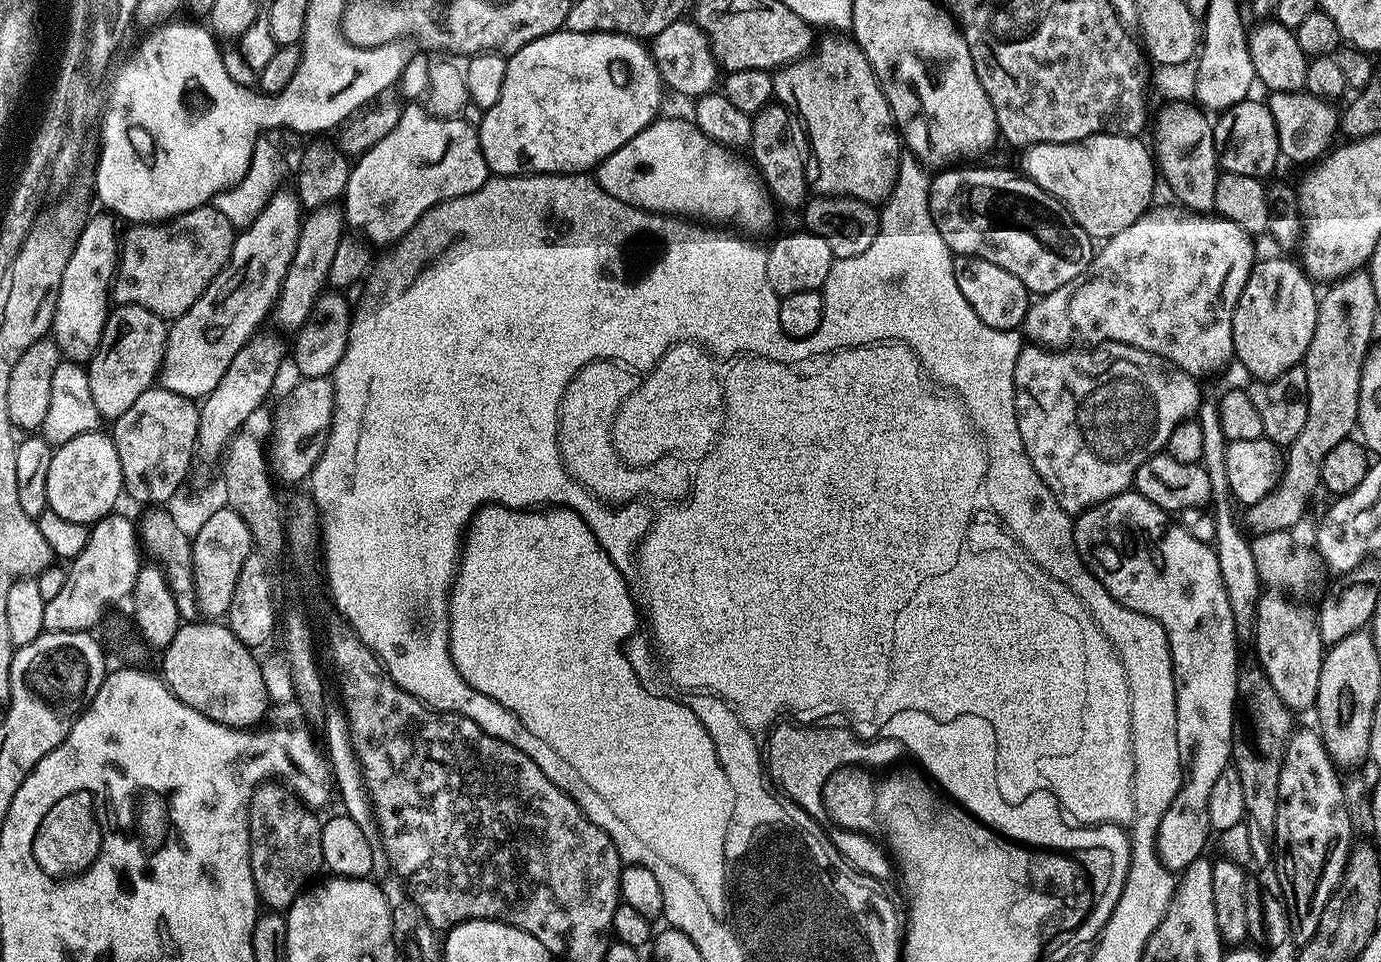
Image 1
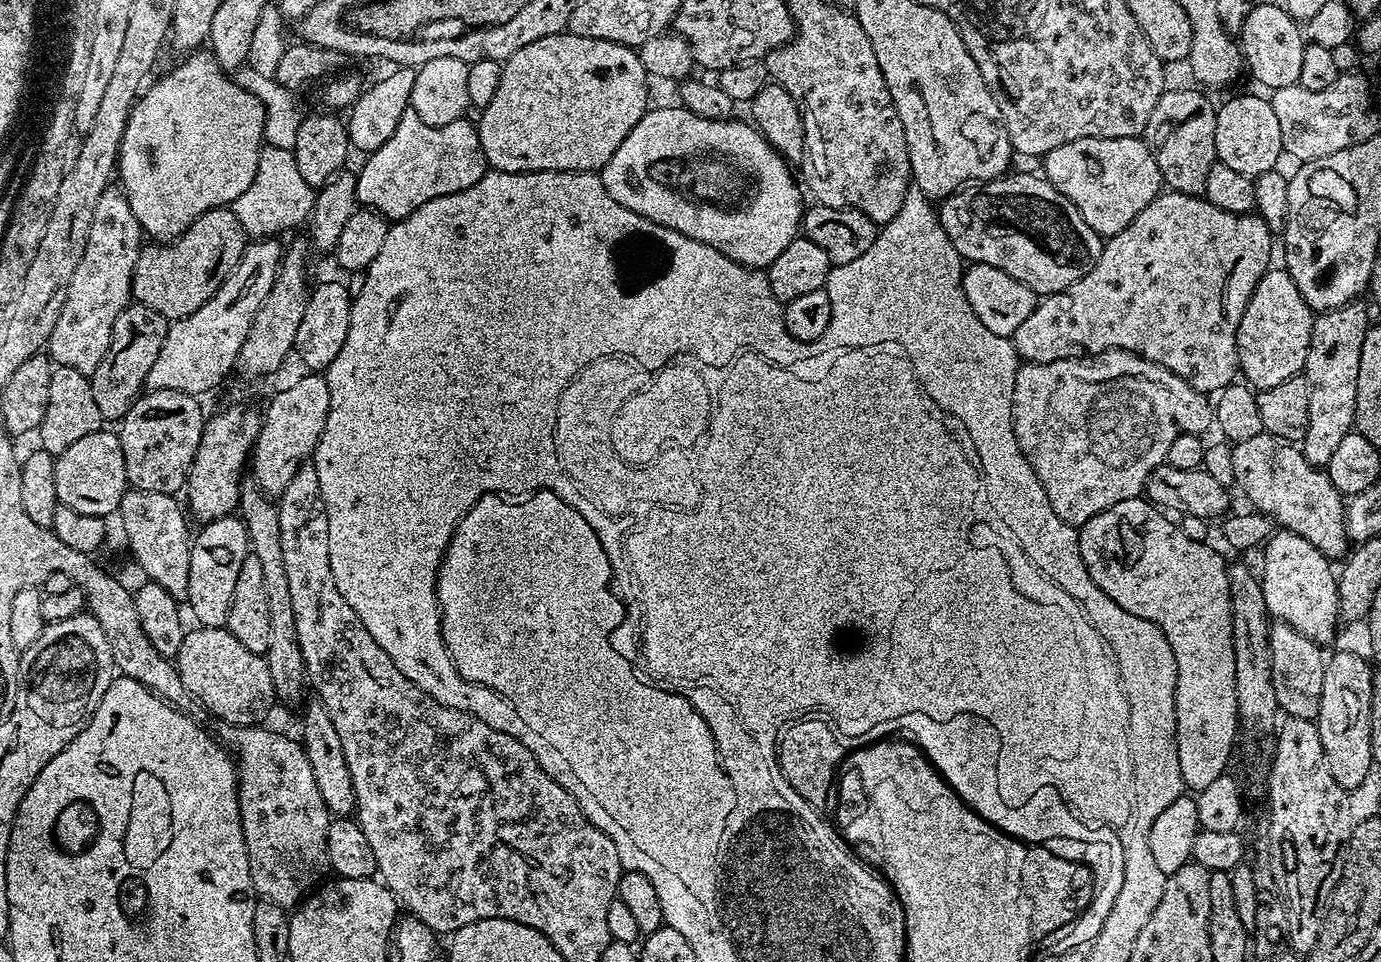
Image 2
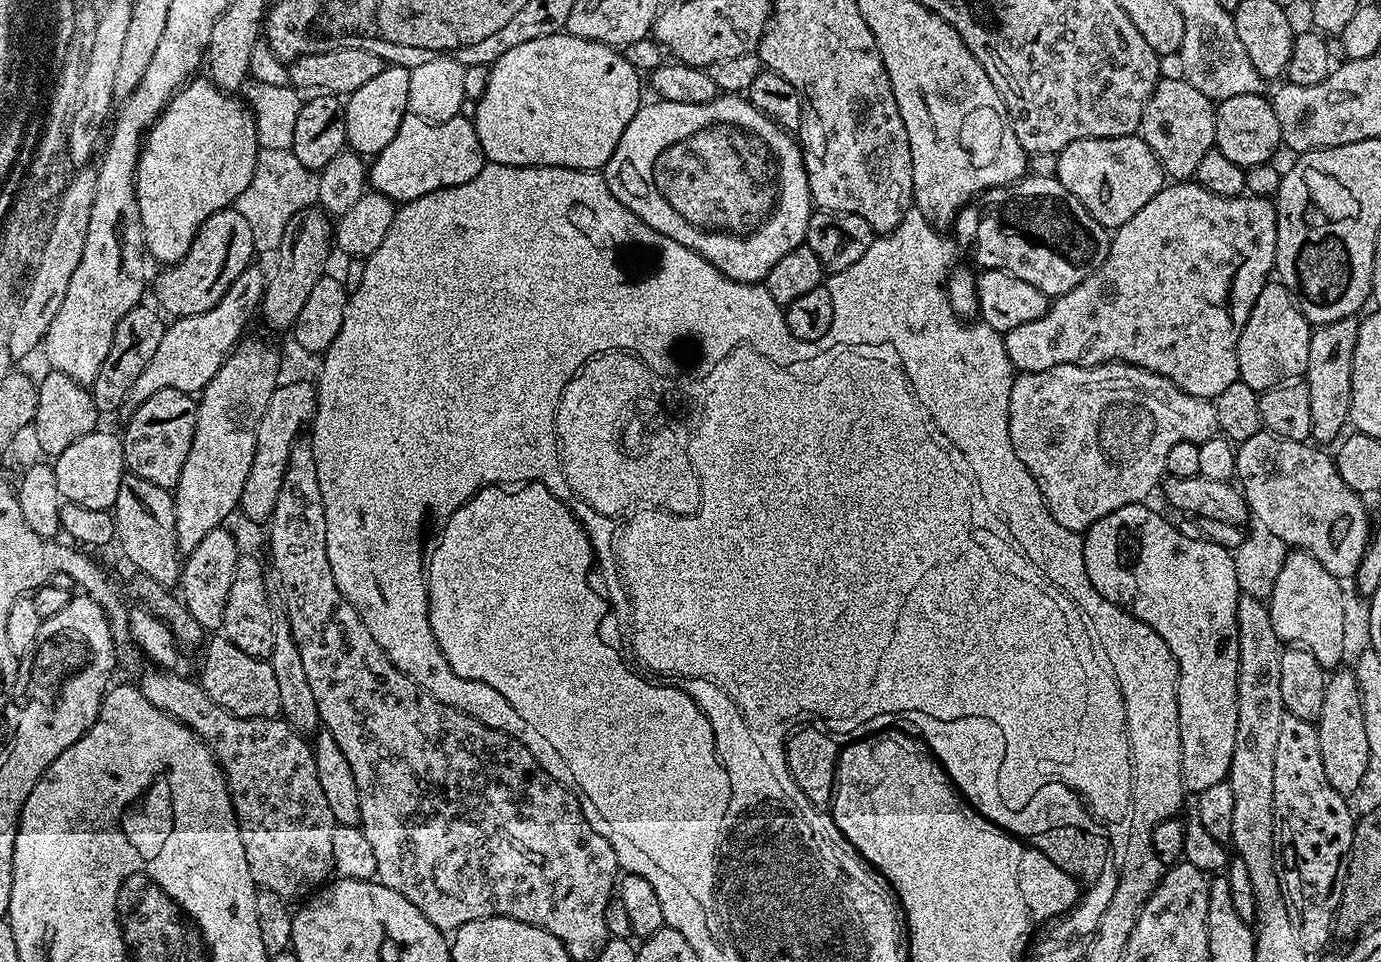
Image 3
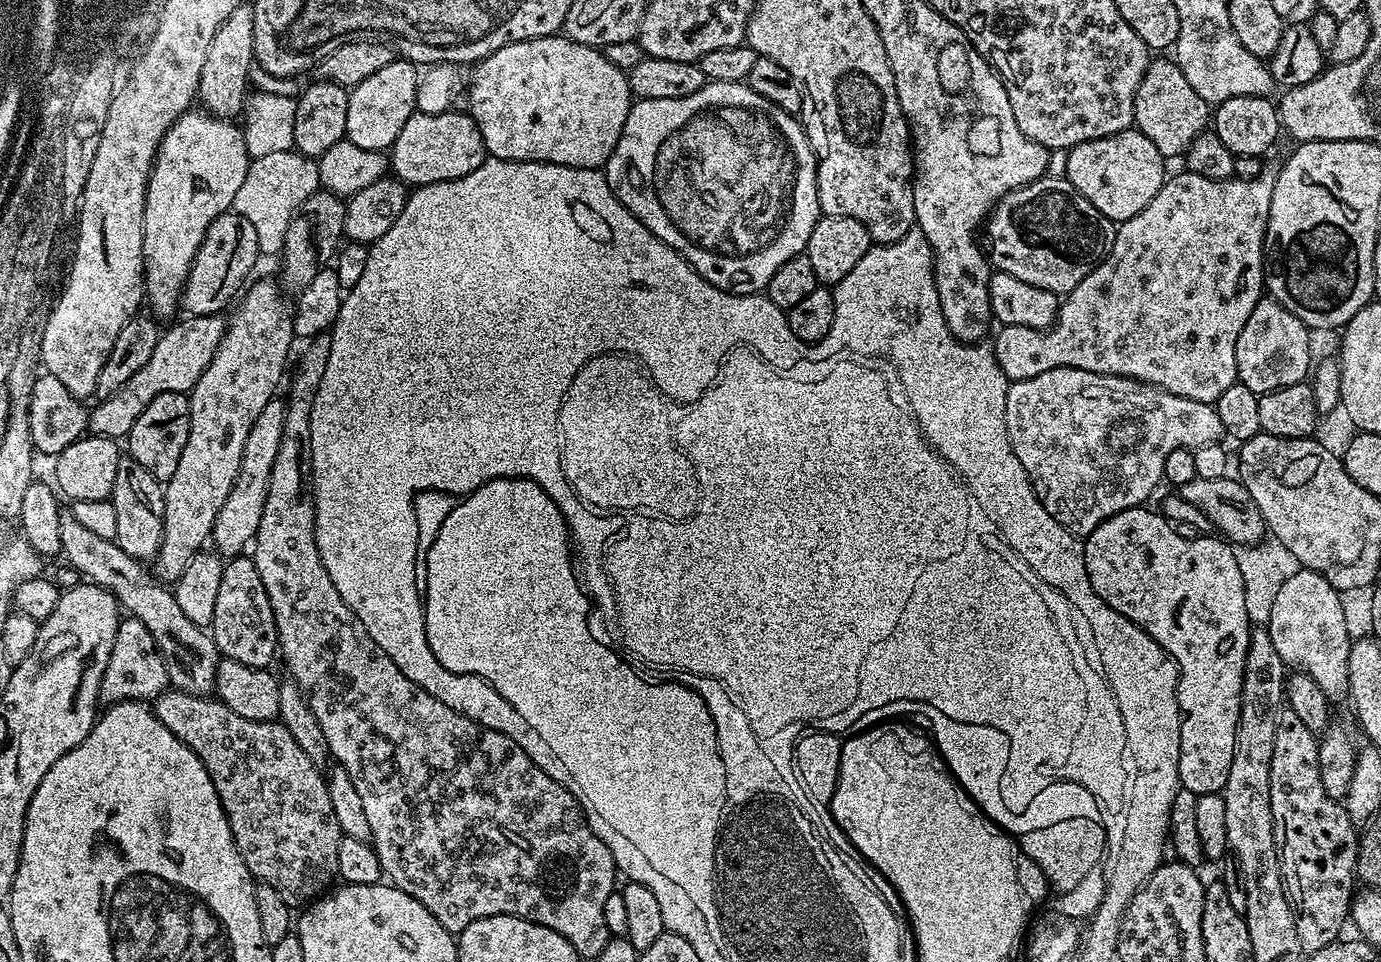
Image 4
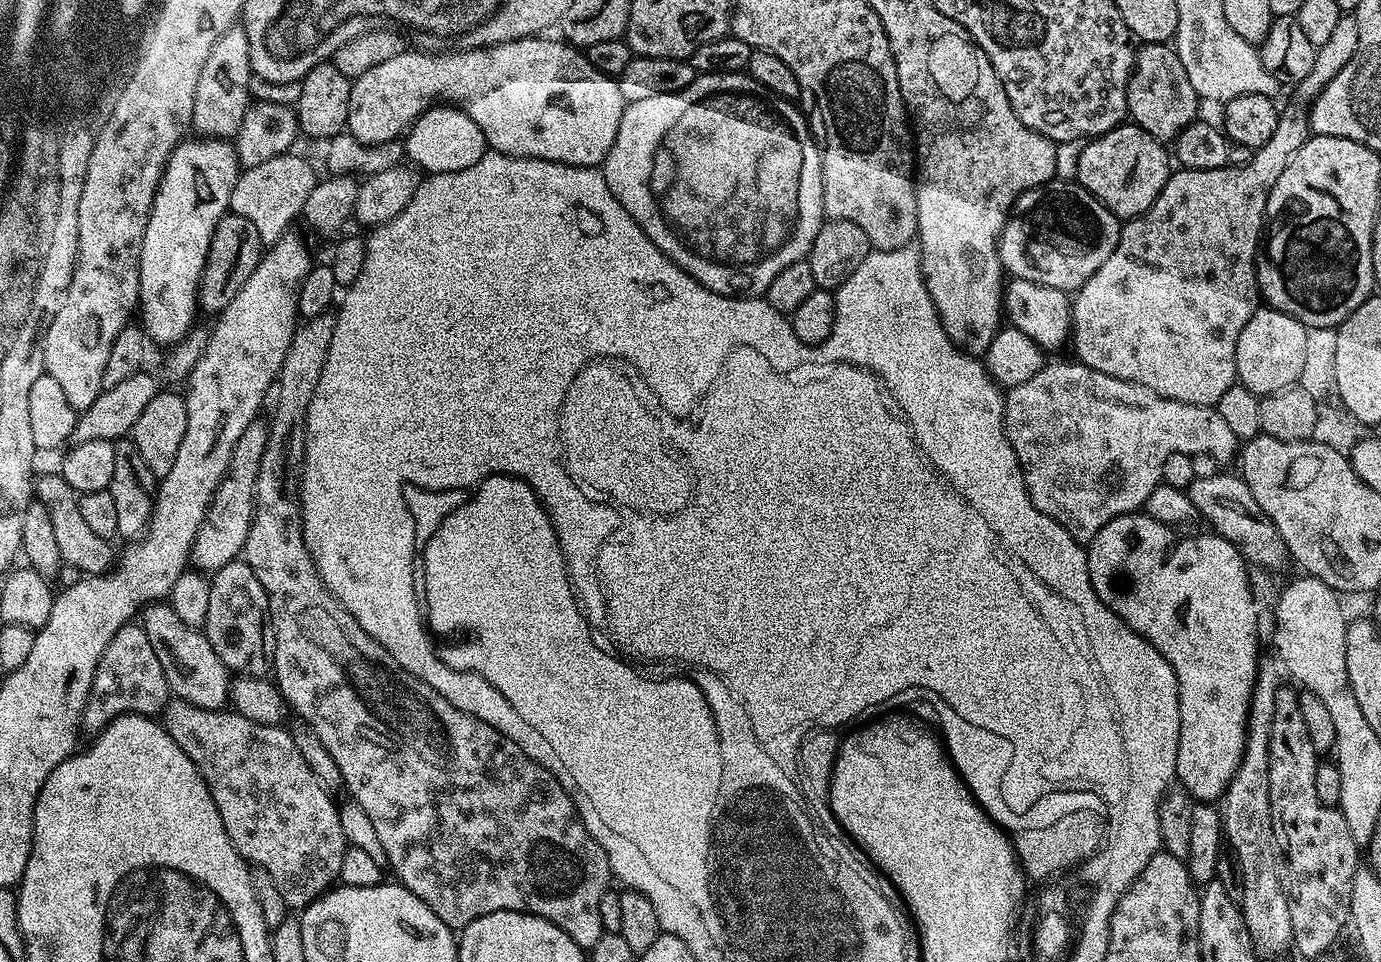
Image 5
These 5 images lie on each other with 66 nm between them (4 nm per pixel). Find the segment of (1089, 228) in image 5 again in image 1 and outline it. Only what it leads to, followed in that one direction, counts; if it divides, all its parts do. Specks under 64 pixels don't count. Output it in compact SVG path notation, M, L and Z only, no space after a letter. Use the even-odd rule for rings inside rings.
M976 166L939 171L931 177L928 186L930 218L934 218L934 226L938 226L938 234L942 234L942 242L946 242L948 249L957 257L980 256L986 262L994 262L994 266L1002 266L1002 270L1010 270L1010 274L1022 281L1032 294L1053 292L1058 286L1066 286L1066 282L1078 280L1090 266L1094 241L1078 222L1074 222L1064 203L1046 194L1042 186L1019 171L972 167Z

